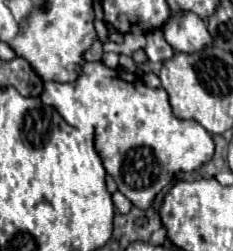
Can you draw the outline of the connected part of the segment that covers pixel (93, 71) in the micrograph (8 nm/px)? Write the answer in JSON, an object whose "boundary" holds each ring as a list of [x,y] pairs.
{"boundary":[[[85,62],[81,68],[81,74],[73,82],[45,82],[43,104],[53,106],[67,124],[79,126],[79,122],[87,122],[95,128],[95,146],[97,152],[103,158],[103,166],[107,174],[113,176],[113,180],[119,186],[119,192],[125,194],[133,206],[147,210],[155,196],[167,188],[177,172],[193,172],[207,164],[213,158],[215,144],[211,134],[193,120],[179,120],[173,116],[167,92],[163,88],[149,88],[143,84],[143,80],[137,74],[125,72],[121,68],[107,68],[103,62]]]}

